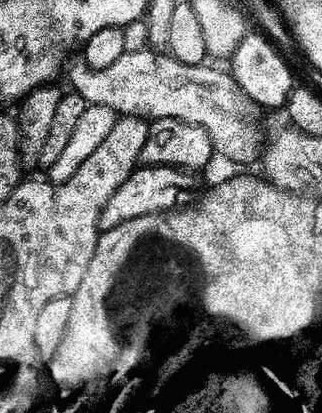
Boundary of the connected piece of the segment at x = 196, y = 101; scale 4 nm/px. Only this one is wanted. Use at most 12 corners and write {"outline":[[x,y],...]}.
{"outline":[[147,47],[69,88],[116,115],[180,119],[257,162],[256,106],[229,71]]}

